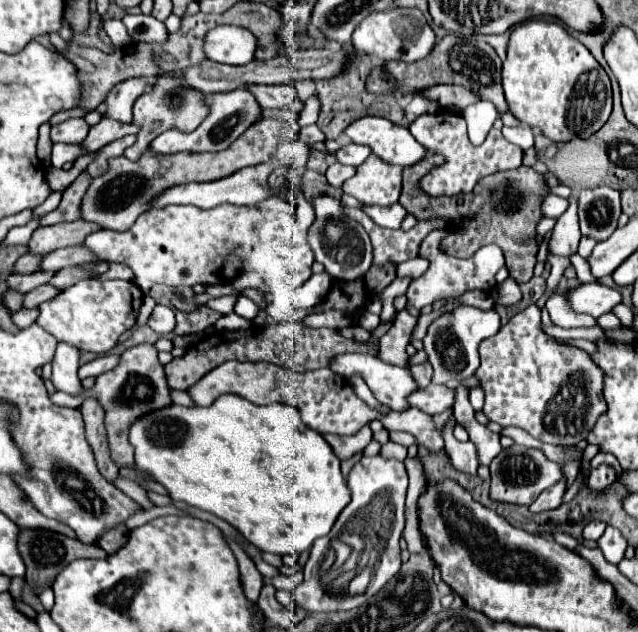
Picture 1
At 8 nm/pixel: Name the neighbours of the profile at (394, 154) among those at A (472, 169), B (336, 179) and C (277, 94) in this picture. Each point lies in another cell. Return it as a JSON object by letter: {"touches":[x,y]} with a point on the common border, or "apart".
{"A":{"touches":[417,140]},"B":"apart","C":"apart"}

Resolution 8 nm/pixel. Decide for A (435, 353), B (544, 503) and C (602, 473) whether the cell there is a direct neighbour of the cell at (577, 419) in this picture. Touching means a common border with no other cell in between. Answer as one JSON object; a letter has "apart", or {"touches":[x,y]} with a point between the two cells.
{"A":{"touches":[479,346]},"B":"apart","C":"apart"}

